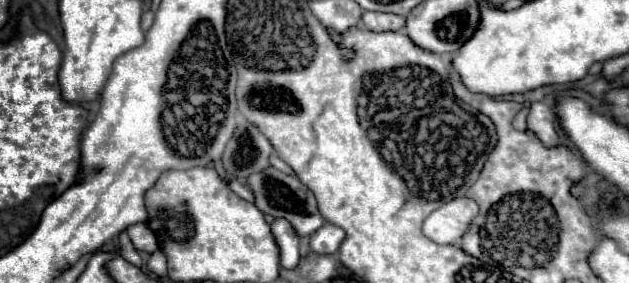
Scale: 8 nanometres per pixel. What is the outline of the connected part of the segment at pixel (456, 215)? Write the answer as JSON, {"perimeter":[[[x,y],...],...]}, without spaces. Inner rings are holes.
{"perimeter":[[[456,198],[446,202],[444,206],[436,208],[422,226],[426,238],[436,244],[452,244],[456,246],[464,232],[468,230],[470,222],[478,212],[478,204],[470,198]]]}

